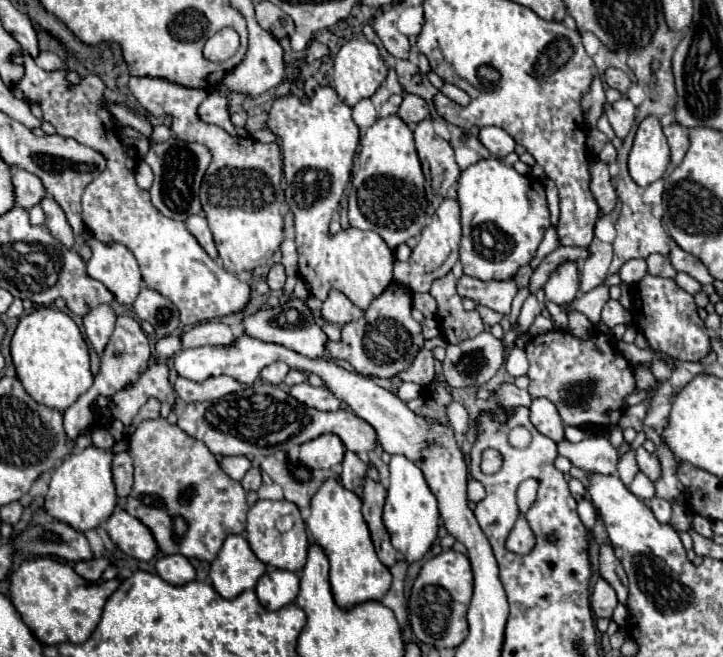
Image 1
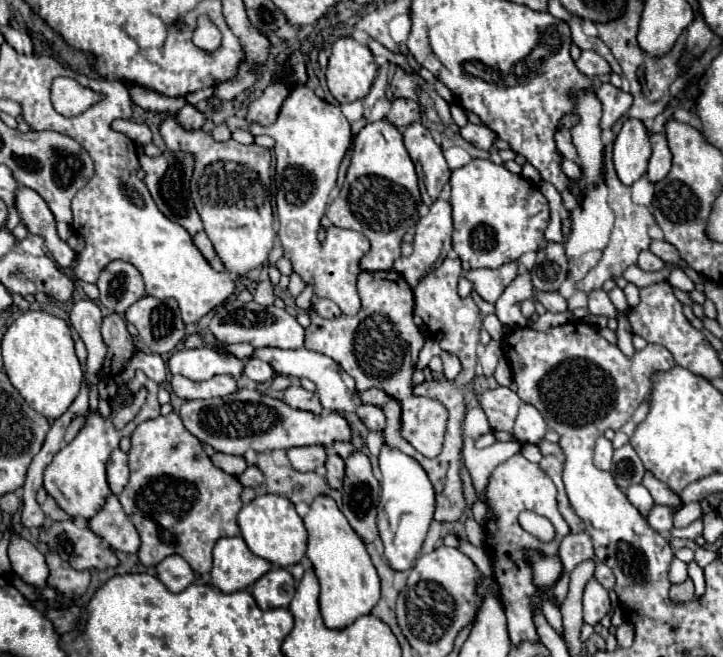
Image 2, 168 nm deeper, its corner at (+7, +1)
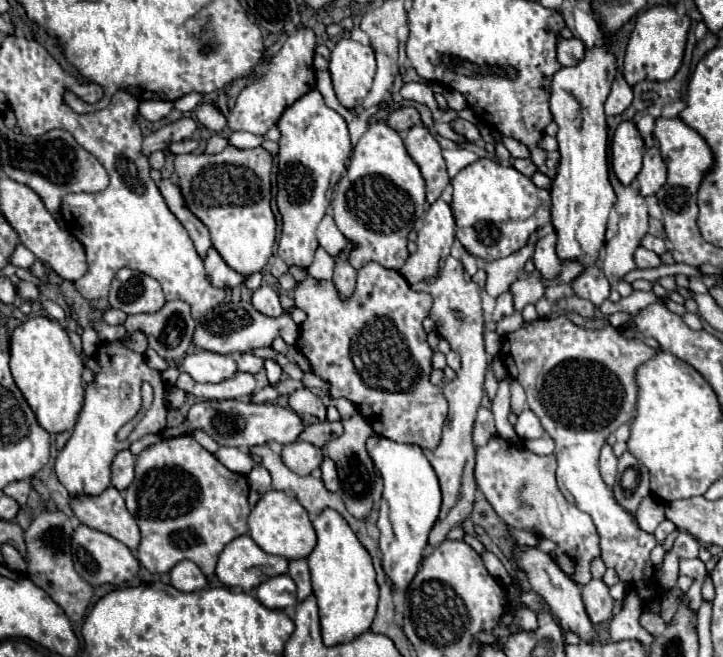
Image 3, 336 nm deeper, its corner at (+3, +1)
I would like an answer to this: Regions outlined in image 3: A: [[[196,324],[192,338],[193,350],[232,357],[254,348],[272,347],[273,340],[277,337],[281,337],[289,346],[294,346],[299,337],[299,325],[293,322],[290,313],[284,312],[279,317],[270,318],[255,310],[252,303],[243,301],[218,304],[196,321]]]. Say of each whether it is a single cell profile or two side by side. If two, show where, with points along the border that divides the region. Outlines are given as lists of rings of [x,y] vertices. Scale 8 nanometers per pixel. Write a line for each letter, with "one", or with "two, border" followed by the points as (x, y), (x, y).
A: one

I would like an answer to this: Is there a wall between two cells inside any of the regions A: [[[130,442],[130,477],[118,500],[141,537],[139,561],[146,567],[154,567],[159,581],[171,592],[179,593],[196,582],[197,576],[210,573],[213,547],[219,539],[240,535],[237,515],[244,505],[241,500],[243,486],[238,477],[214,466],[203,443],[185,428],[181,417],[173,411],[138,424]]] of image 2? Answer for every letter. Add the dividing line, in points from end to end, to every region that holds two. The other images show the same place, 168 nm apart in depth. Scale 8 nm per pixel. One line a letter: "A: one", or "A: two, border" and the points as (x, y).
A: two, border (153, 566), (165, 556), (177, 553), (197, 575)

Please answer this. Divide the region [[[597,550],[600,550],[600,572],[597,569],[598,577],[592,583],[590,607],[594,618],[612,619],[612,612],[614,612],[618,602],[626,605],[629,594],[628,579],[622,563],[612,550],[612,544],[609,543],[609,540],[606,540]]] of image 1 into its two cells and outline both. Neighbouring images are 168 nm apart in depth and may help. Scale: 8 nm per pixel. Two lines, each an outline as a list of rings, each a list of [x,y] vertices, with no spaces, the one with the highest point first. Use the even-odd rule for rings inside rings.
[[[606,540],[597,550],[600,550],[600,572],[597,569],[597,575],[608,581],[616,593],[618,602],[626,605],[629,594],[628,579],[622,563],[612,550],[612,544]]]
[[[602,576],[596,577],[591,587],[590,607],[594,618],[612,619],[612,612],[618,605],[618,598],[608,581]]]

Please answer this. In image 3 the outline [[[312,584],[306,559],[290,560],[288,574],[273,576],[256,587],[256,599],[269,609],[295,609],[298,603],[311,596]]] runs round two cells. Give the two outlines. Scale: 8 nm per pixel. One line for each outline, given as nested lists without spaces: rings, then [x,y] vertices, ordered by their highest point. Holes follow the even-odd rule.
[[[306,559],[290,560],[288,565],[288,576],[292,578],[296,587],[297,603],[308,599],[312,593],[312,584]]]
[[[288,574],[273,576],[254,590],[256,599],[269,609],[295,609],[297,603],[295,584]]]

